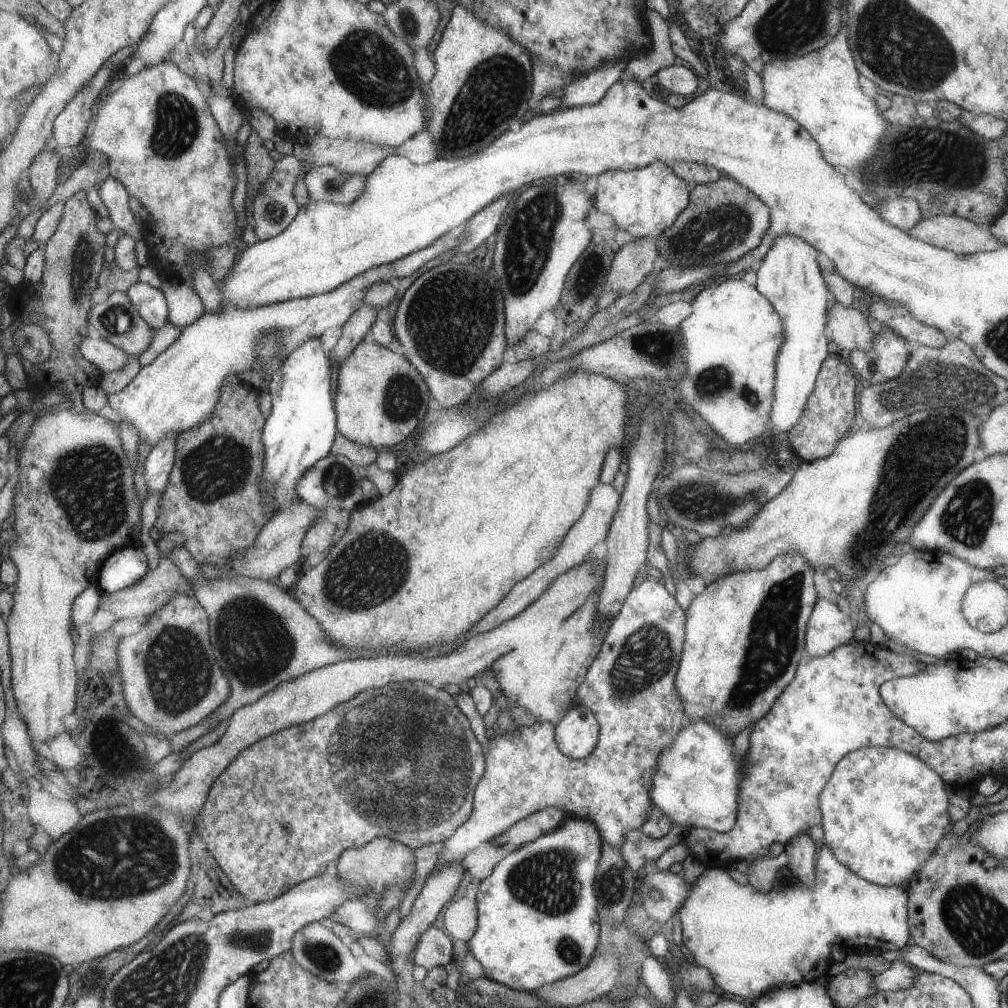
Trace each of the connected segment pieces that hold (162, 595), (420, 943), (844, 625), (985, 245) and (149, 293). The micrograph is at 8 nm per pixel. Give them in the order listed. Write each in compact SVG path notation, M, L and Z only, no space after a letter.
M160 558L157 566L147 570L147 574L141 580L137 580L135 584L119 592L113 592L113 594L109 594L109 592L100 593L98 608L112 612L118 620L135 618L135 616L149 616L155 610L163 608L169 598L173 598L175 594L179 593L194 598L193 592L191 592L191 584L181 576L177 567L169 562L169 558Z
M432 923L421 933L412 952L415 966L423 966L428 971L435 966L444 967L452 960L453 945L447 935Z
M820 598L806 622L804 652L811 657L823 657L852 640L851 632L851 620L832 601Z
M940 214L923 218L906 232L921 242L961 255L992 251L1003 245L985 228L955 215Z
M132 282L127 289L131 304L137 308L139 316L153 329L161 328L167 321L167 300L155 287Z

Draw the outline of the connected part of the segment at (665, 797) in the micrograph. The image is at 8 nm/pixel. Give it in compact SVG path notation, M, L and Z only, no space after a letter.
M697 718L689 724L684 723L679 729L678 736L671 742L671 746L667 746L663 754L659 754L658 766L651 785L650 800L659 810L670 816L673 825L701 827L717 833L727 832L733 828L737 820L738 785L742 780L741 762L744 760L733 752L733 739L717 726L705 722L703 718Z

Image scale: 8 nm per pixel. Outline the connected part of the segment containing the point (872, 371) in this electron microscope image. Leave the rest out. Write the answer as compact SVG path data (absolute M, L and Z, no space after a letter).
M882 327L871 350L852 349L848 362L866 384L879 384L898 376L910 357L911 345L893 330Z

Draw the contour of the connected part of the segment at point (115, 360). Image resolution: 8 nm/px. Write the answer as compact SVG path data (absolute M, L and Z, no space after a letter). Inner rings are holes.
M95 334L83 340L81 352L89 362L95 364L105 373L121 370L130 358L125 350Z

